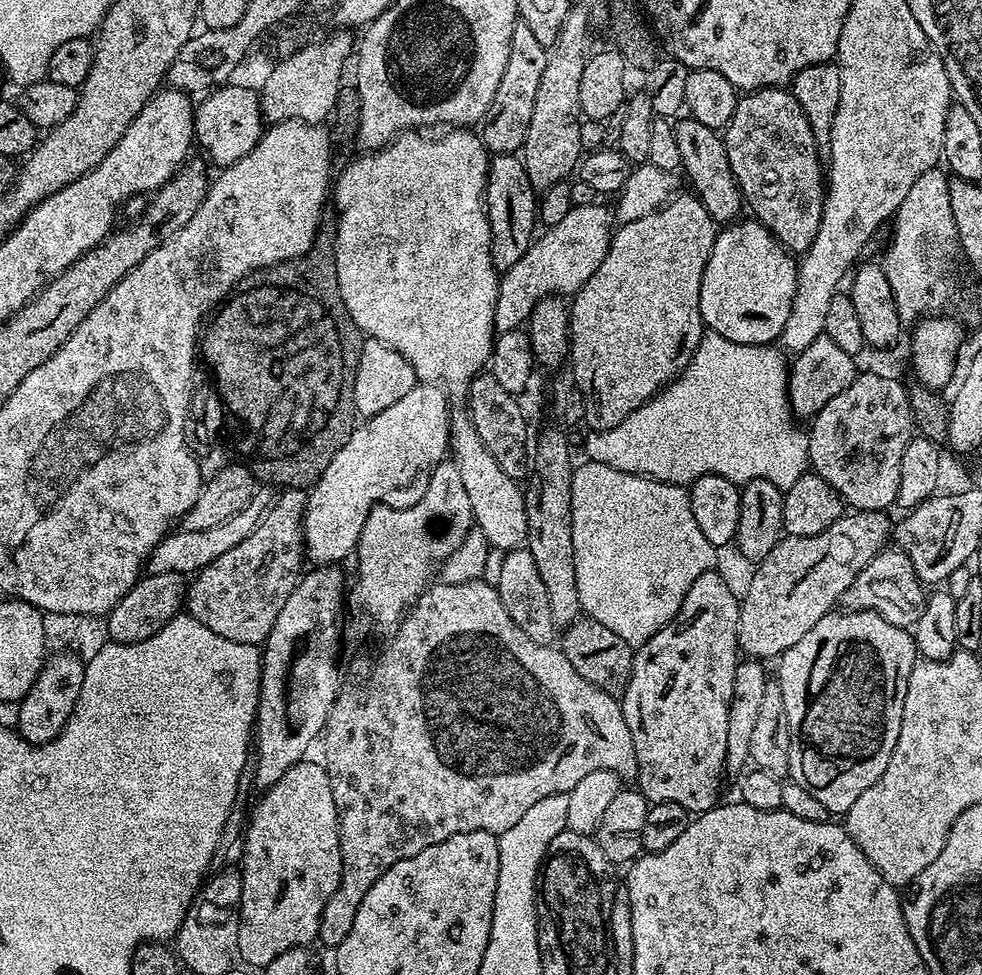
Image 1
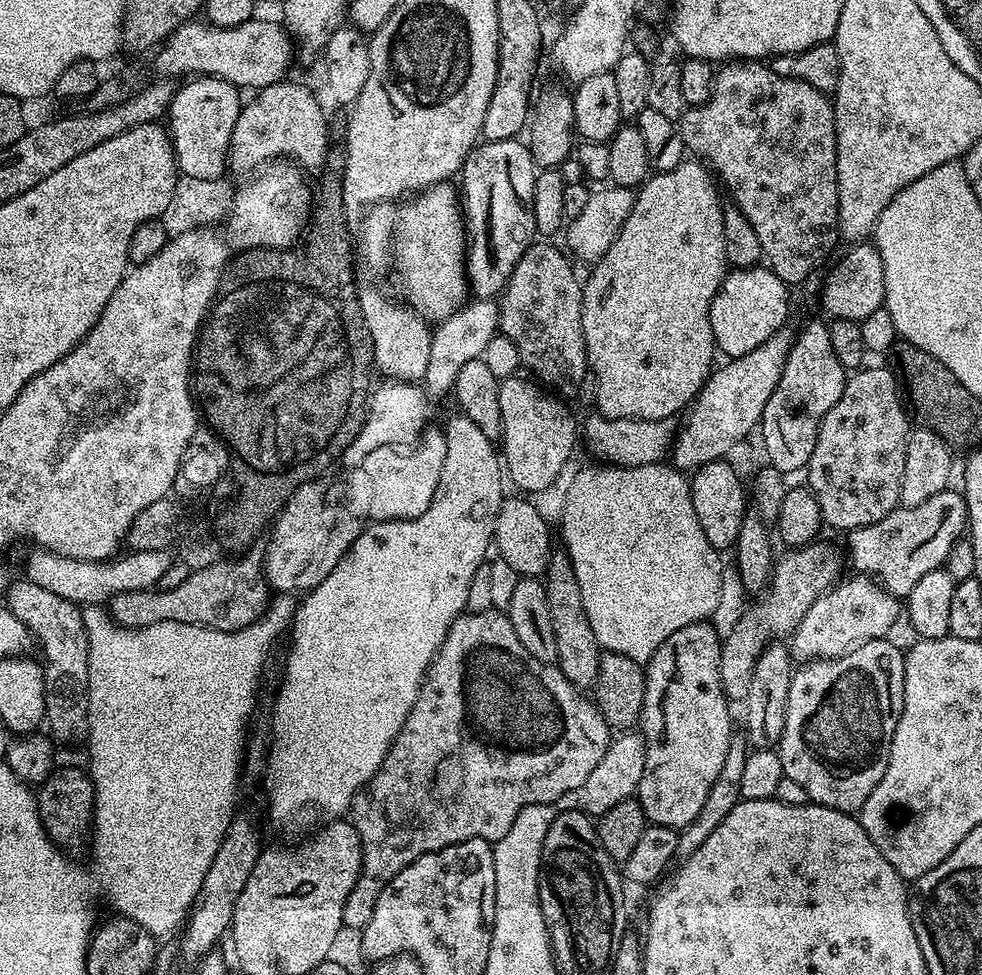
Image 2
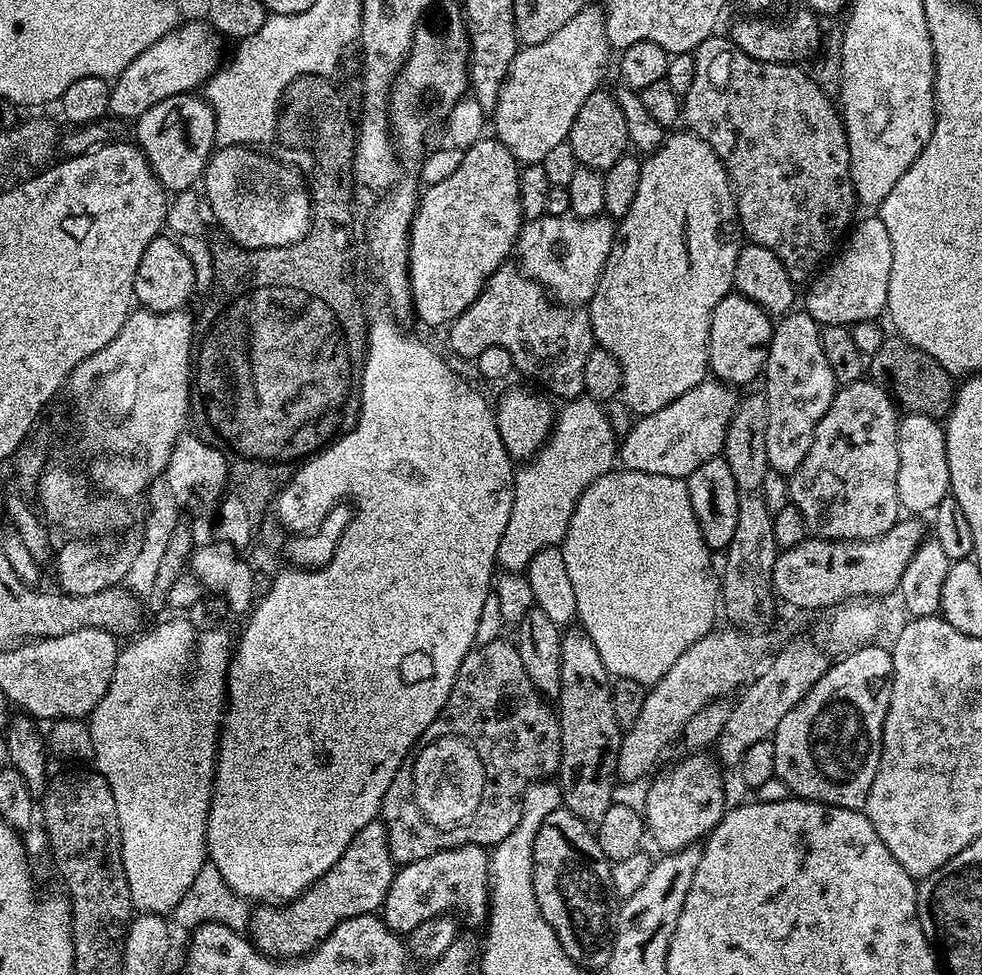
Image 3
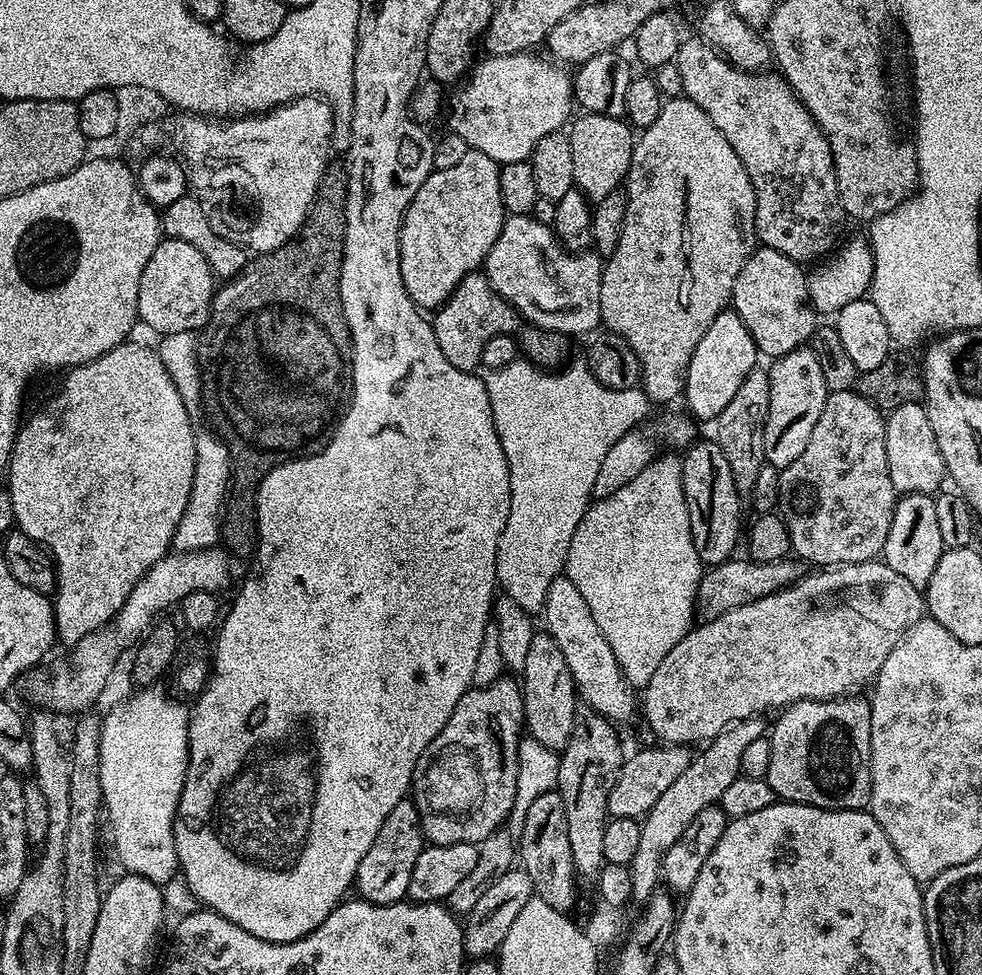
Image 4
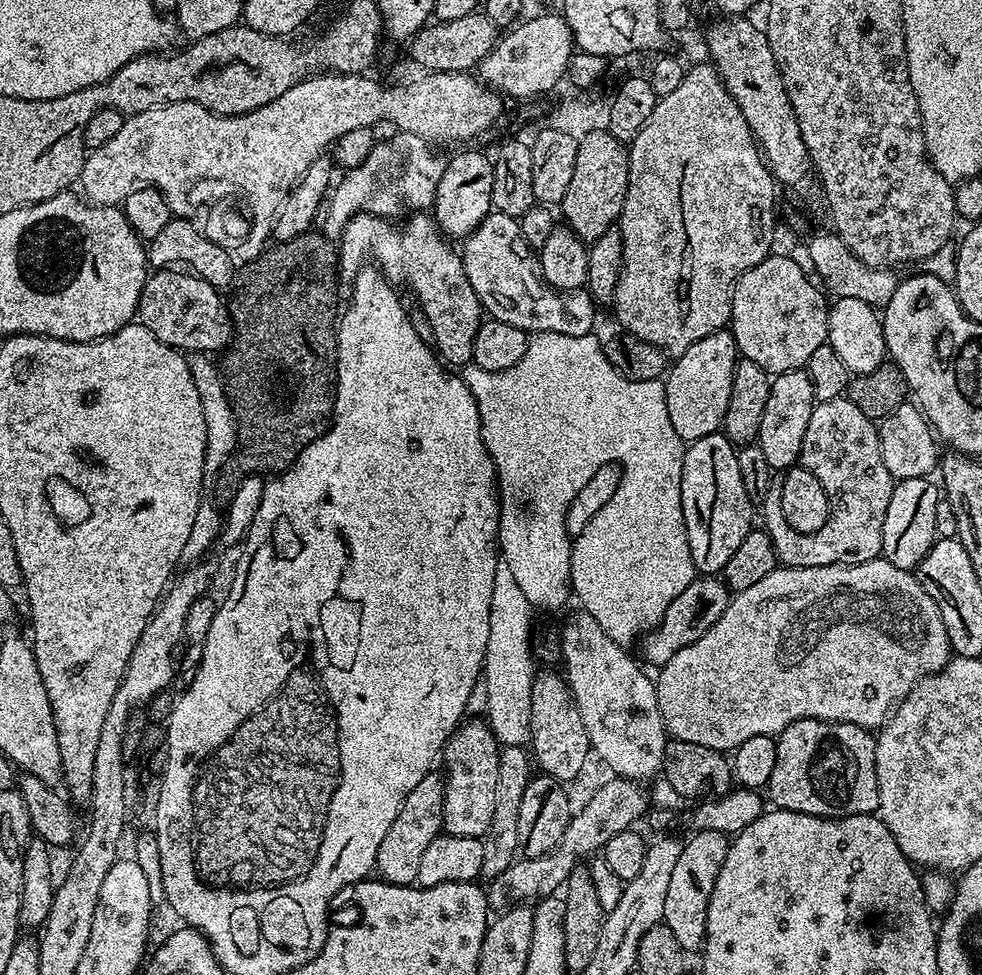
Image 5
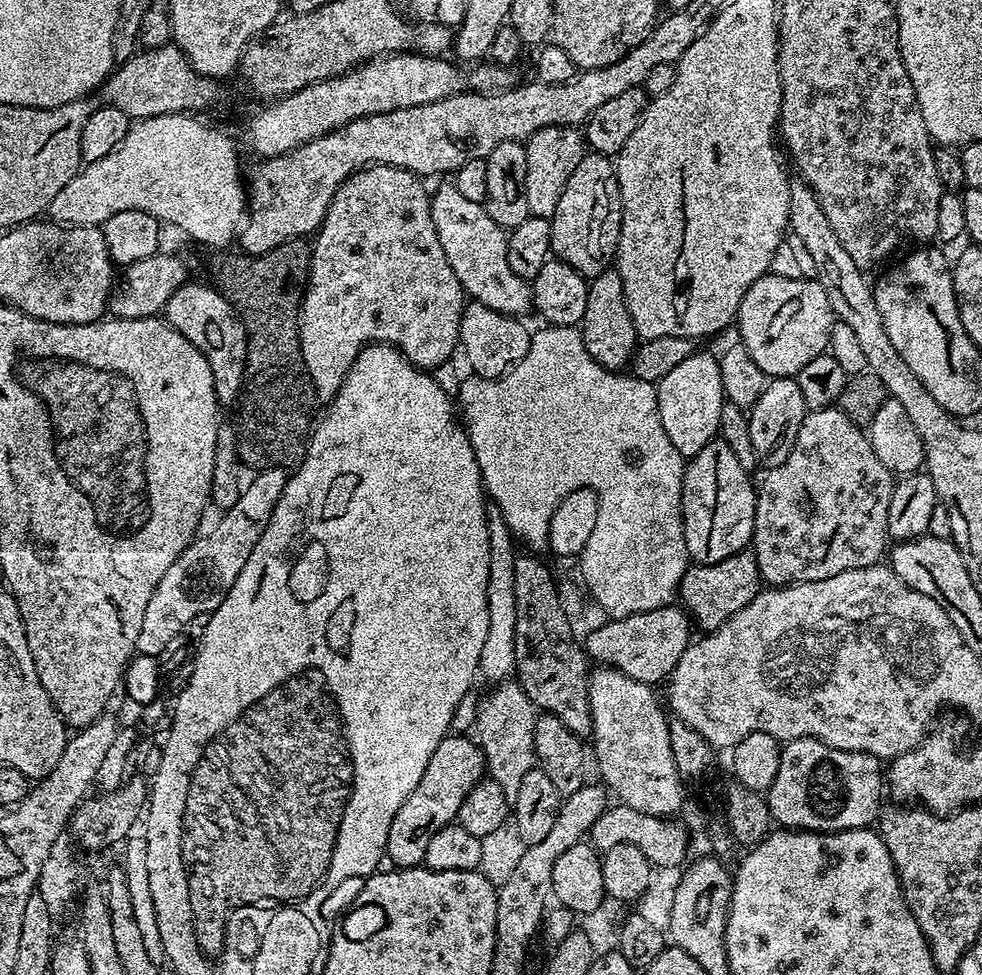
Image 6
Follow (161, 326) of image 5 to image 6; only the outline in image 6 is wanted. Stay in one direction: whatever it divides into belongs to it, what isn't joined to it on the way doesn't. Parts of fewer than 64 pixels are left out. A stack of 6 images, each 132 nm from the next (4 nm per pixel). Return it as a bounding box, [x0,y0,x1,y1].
[164,282,248,407]

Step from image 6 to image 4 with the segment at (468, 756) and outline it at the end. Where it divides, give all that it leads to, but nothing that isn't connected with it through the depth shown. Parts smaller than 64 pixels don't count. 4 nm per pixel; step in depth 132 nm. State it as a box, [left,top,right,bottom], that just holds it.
[354,798,425,904]

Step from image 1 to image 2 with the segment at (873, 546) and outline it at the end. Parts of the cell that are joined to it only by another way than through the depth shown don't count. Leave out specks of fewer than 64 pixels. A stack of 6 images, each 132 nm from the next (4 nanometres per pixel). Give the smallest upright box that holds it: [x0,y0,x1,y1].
[719,542,840,702]

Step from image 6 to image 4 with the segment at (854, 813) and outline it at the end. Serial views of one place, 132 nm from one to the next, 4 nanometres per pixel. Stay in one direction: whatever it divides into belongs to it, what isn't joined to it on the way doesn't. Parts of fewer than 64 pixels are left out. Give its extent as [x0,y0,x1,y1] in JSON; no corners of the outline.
[766,694,872,809]

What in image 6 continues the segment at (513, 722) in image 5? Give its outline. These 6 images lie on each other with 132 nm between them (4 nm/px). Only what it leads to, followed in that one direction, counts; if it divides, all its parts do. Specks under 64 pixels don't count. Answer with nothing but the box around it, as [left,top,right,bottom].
[479,502,518,682]

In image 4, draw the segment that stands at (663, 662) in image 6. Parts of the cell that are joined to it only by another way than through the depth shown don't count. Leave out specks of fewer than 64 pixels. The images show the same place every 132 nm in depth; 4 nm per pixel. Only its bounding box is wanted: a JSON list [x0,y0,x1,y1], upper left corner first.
[695,558,802,621]

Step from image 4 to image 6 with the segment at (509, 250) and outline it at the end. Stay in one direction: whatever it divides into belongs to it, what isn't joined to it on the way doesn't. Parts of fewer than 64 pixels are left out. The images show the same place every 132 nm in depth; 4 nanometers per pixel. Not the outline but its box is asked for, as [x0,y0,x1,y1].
[430,182,532,317]

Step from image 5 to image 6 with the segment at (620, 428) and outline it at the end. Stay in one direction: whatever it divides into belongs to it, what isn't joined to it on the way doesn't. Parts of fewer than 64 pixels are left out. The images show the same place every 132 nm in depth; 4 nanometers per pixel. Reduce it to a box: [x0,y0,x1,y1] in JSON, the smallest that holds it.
[456,325,690,620]

